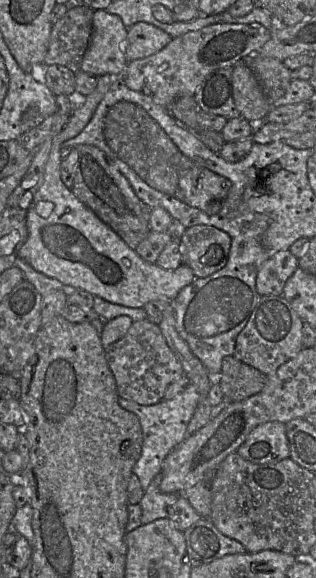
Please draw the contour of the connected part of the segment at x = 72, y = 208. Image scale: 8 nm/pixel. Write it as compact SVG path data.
M109 74L97 77L96 89L85 96L80 107L74 108L63 129L52 139L43 182L26 210L28 235L18 249L17 257L71 290L87 291L110 303L143 308L155 300L171 302L182 288L195 280L192 269L184 263L175 269L164 269L143 260L61 180L60 150L63 142L77 136L86 127L99 102L117 79Z

